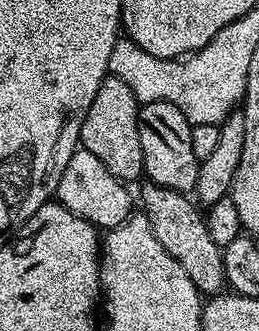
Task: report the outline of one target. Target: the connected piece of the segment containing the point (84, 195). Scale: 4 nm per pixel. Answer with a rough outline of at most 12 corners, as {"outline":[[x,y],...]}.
{"outline":[[93,152],[69,156],[54,197],[97,228],[133,213],[133,194]]}

